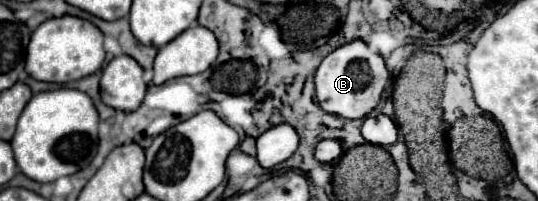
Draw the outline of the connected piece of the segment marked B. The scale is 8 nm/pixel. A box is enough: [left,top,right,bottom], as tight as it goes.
[315,40,389,120]

